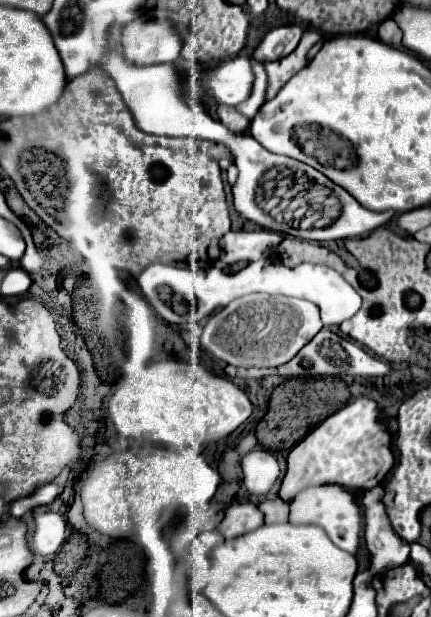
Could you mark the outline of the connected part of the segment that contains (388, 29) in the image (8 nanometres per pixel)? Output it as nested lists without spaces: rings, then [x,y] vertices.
[[[387,18],[379,24],[377,34],[385,34],[385,40],[401,40],[401,28],[397,26],[397,22],[393,18]]]

